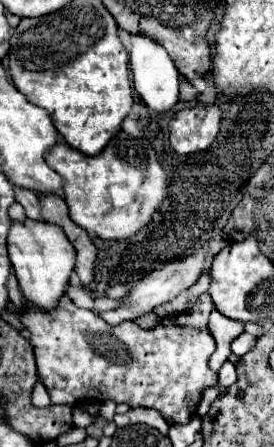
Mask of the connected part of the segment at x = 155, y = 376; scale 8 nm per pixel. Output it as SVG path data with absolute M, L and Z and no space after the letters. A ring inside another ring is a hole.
M207 293L199 295L193 313L183 313L177 317L167 317L163 321L171 321L167 325L157 325L155 329L141 329L133 321L125 321L117 327L105 323L95 311L77 307L67 295L61 299L61 305L53 309L53 313L45 313L35 305L25 305L19 313L23 327L29 331L29 341L33 345L33 353L37 359L39 381L45 385L51 403L67 403L77 405L79 401L93 399L103 403L107 399L115 403L127 403L129 407L153 407L157 409L171 425L187 425L191 417L197 413L197 405L201 403L203 391L215 387L221 393L227 393L227 387L219 385L219 377L209 369L207 361L215 351L215 339L207 327L209 313L213 311L213 301Z

